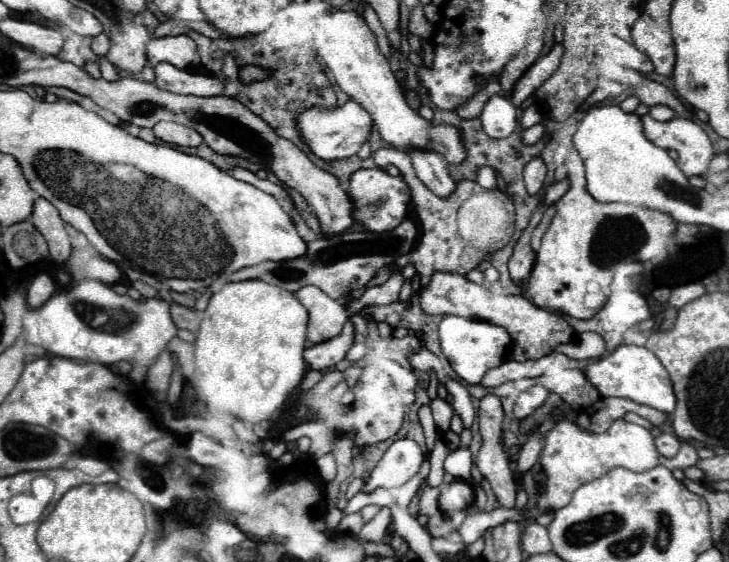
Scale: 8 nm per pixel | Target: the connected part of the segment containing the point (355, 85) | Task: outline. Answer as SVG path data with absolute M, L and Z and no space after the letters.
M337 11L319 19L319 27L315 33L315 49L317 55L325 61L325 65L335 75L343 93L347 93L353 101L357 101L365 111L369 111L381 139L399 151L435 151L445 157L449 165L459 165L467 157L463 151L461 131L453 125L433 125L427 119L419 117L403 97L403 89L397 83L387 59L377 47L377 39L371 29L365 25L363 17L349 11Z

